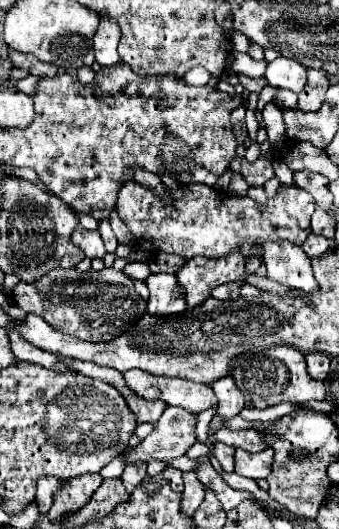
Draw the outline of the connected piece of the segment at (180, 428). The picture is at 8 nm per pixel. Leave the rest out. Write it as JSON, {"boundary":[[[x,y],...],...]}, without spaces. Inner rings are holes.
{"boundary":[[[166,406],[150,436],[122,454],[126,464],[148,464],[150,460],[174,460],[184,456],[196,442],[196,414]]]}

